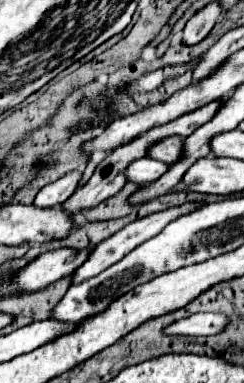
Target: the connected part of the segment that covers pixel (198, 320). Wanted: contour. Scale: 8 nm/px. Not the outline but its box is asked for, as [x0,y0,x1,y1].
[166,313,228,335]

